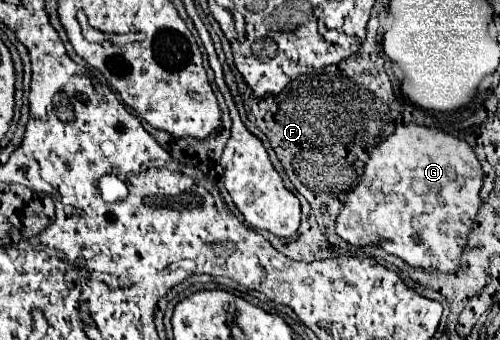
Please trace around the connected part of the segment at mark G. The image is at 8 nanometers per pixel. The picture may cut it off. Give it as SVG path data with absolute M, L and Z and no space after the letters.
M413 123L399 125L383 143L375 147L365 163L361 181L345 195L343 207L335 219L335 233L353 247L377 245L411 267L421 267L429 273L455 273L467 245L467 235L481 207L481 185L481 163L465 141L431 127Z

